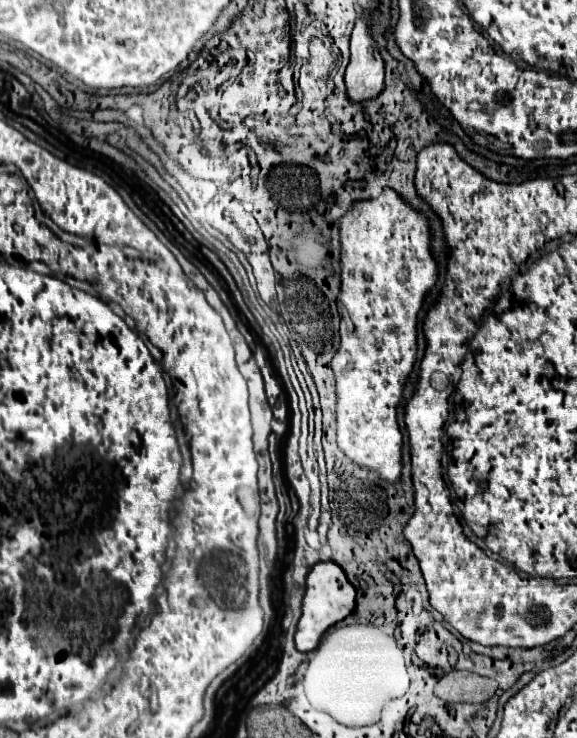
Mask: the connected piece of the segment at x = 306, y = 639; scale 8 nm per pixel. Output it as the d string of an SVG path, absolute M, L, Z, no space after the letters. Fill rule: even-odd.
M318 562L306 578L302 618L296 630L296 648L300 652L312 652L320 644L326 630L336 622L342 622L346 616L350 616L354 608L356 608L356 588L348 582L346 572L334 562Z

